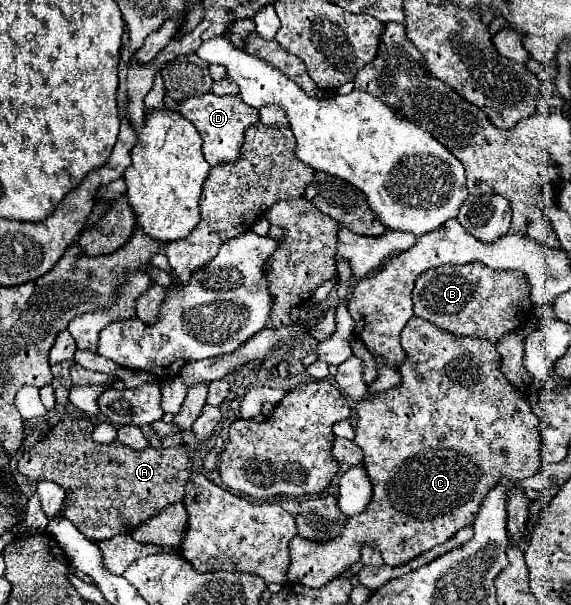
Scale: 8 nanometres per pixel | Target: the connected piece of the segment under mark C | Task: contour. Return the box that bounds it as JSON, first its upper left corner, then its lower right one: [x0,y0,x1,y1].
[287,316,543,588]

